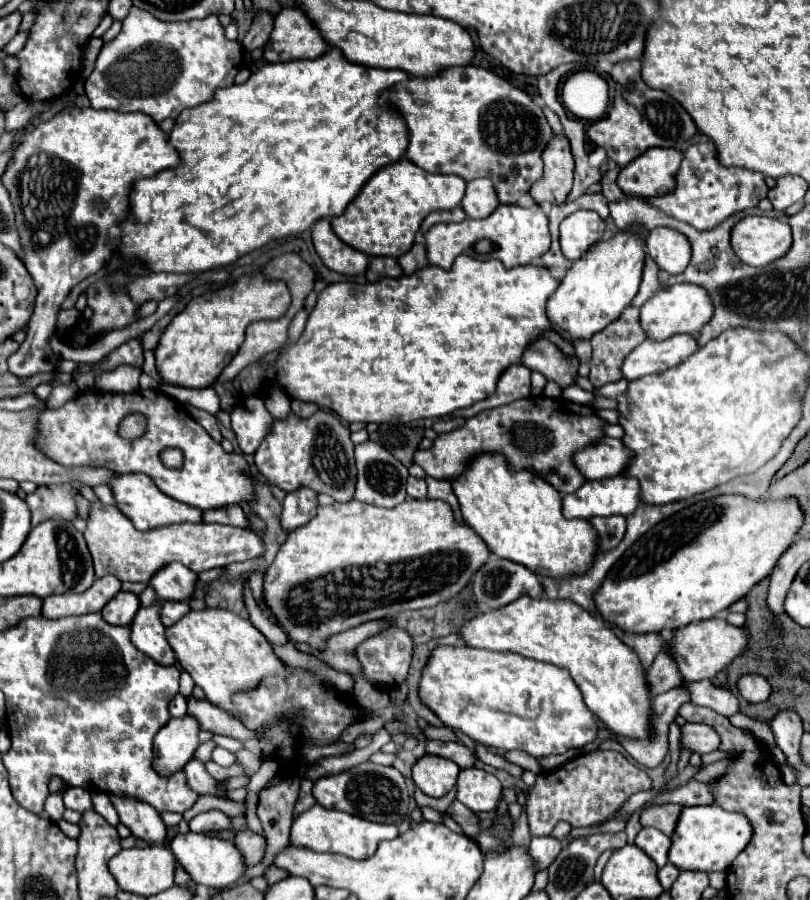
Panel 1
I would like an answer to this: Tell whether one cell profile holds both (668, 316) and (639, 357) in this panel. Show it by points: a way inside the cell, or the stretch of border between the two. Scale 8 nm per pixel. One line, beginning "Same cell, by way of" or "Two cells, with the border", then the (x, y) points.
Two cells, with the border (647, 339), (650, 339), (651, 341), (665, 341), (665, 339), (669, 339), (669, 337), (673, 337), (673, 335), (685, 334), (694, 336)

